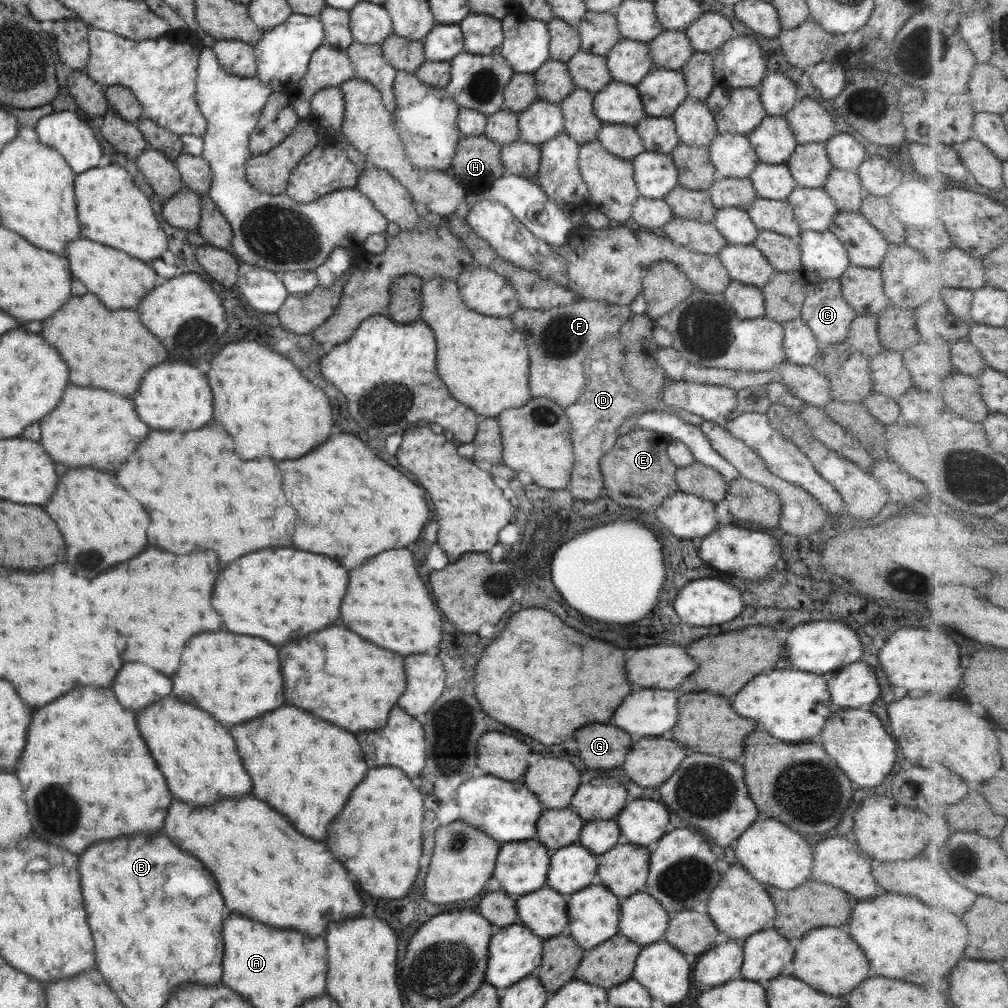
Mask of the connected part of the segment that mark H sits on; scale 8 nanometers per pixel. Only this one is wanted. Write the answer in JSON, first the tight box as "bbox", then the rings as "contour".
{"bbox":[451,135,505,193],"contour":[[[482,135],[461,136],[451,159],[454,180],[466,192],[481,193],[505,173],[499,158],[501,145]]]}

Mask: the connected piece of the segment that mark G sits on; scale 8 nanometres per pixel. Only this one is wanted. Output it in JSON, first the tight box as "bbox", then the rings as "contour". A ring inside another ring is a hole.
{"bbox":[573,724,629,771],"contour":[[[587,724],[573,734],[579,750],[579,758],[591,771],[599,768],[615,768],[623,762],[623,754],[629,750],[629,736],[613,726]]]}

